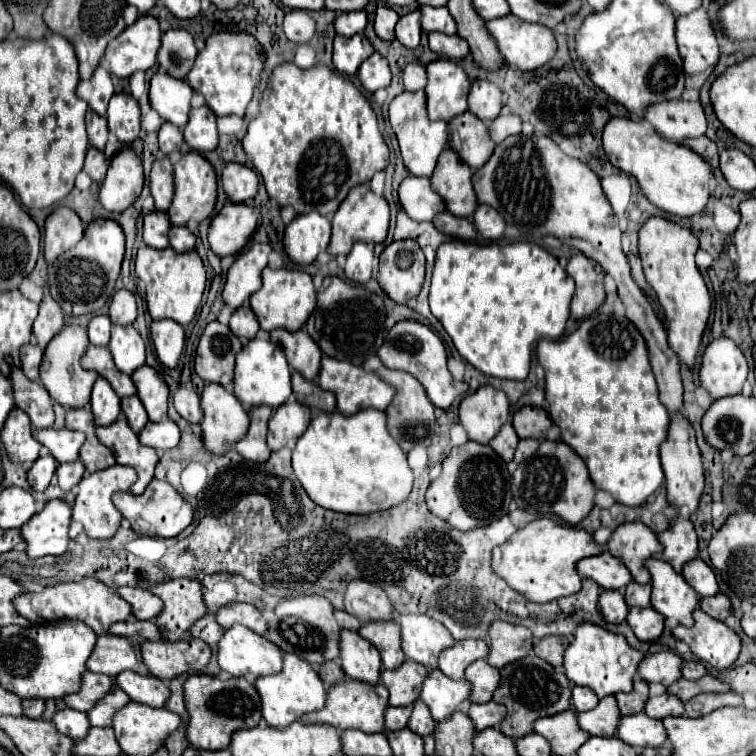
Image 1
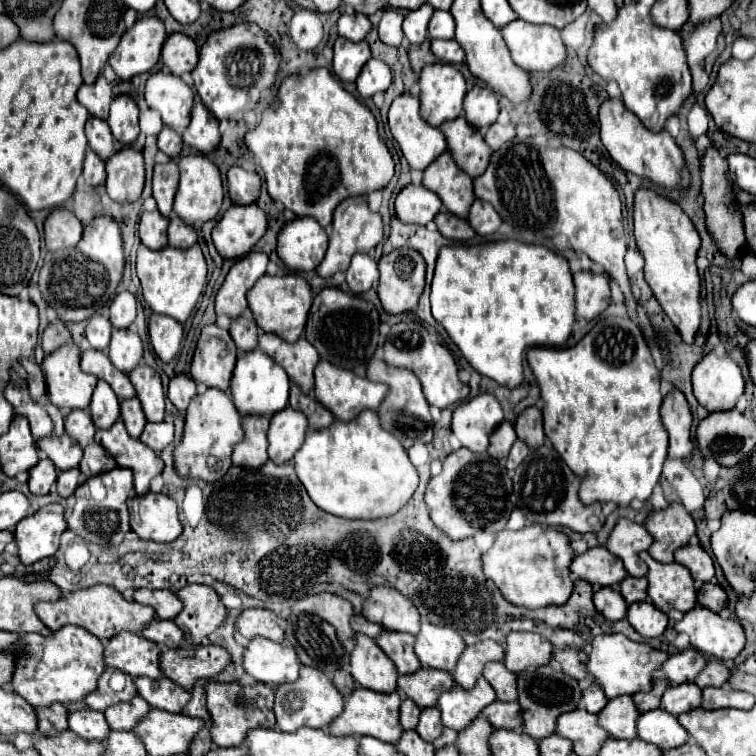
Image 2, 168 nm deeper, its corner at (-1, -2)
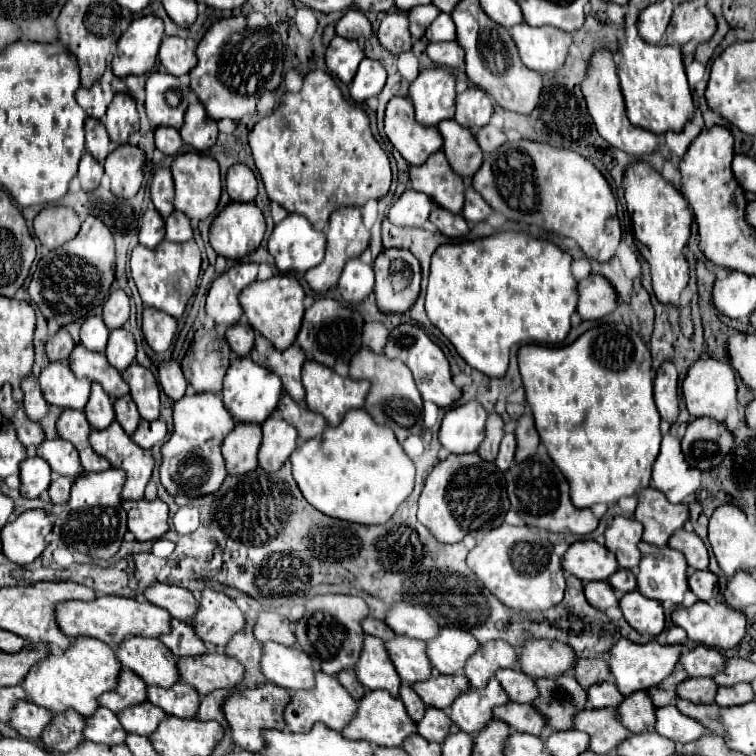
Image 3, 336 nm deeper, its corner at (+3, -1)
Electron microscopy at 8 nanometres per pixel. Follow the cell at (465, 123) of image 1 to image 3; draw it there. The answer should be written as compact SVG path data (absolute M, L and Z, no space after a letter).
M455 120L439 122L439 132L443 136L443 150L449 160L449 166L463 178L471 180L473 174L481 168L483 152L471 134L469 128L459 126Z

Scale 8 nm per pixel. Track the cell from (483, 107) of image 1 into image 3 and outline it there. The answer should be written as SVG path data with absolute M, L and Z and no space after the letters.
M469 86L463 94L457 96L455 120L461 126L467 126L471 130L483 128L485 124L489 124L491 114L493 114L493 102L481 88Z

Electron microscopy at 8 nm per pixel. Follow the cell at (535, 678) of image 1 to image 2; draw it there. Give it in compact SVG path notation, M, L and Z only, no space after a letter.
M543 665L539 669L527 669L517 675L517 683L519 683L519 705L523 709L523 731L531 735L535 741L553 735L557 717L577 709L581 703L579 683L553 665Z

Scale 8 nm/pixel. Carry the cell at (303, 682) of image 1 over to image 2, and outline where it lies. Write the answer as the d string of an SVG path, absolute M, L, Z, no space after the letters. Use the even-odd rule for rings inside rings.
M301 667L301 675L297 681L293 681L291 685L289 683L283 683L277 691L275 691L275 717L277 717L277 727L281 731L287 731L287 733L293 733L301 727L311 727L311 729L323 729L327 731L331 721L337 719L337 715L341 715L343 711L343 695L333 687L333 681L313 669L313 667ZM289 691L291 691L291 701L289 701Z

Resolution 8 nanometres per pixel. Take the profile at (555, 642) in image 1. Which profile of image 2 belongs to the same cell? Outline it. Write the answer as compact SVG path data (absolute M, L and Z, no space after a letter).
M555 649L553 659L559 661L563 671L567 675L571 675L573 679L577 679L577 681L587 679L587 681L595 683L593 675L589 675L589 671L585 671L585 661L587 661L585 651L579 651L579 649Z

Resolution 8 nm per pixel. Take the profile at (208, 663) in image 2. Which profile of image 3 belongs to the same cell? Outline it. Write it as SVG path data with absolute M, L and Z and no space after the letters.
M205 652L201 656L177 658L179 678L193 686L201 696L217 688L235 688L243 678L243 666L219 652Z

